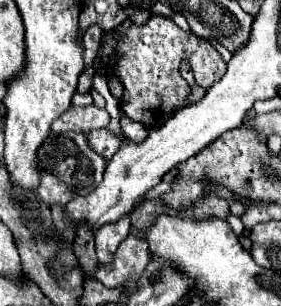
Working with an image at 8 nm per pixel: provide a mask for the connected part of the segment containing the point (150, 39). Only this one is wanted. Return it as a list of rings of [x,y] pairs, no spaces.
[[[151,16],[147,24],[133,24],[125,32],[115,54],[105,62],[103,68],[107,76],[113,74],[123,82],[121,110],[135,122],[141,122],[147,128],[155,128],[171,118],[177,108],[183,108],[185,98],[191,92],[189,84],[179,72],[183,60],[189,62],[195,82],[203,88],[213,86],[227,70],[221,54],[209,42],[201,42],[201,38],[185,32],[165,16]]]

